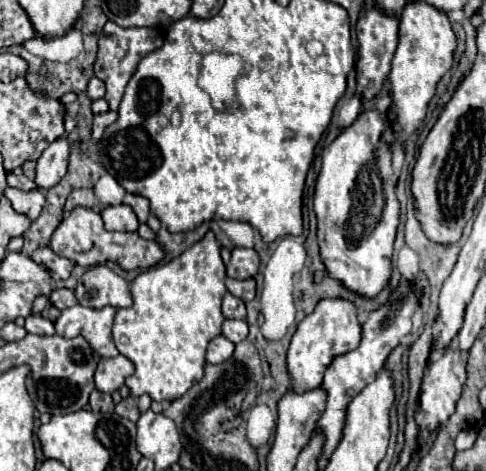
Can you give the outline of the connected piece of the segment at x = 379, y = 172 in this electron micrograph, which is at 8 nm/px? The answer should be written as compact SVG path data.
M368 110L348 126L328 148L322 152L322 170L314 190L314 212L318 218L318 244L320 258L330 278L338 280L354 294L376 298L390 282L392 276L392 246L400 224L400 204L394 194L392 182L392 152L390 146L380 140L386 130L378 116L378 110Z

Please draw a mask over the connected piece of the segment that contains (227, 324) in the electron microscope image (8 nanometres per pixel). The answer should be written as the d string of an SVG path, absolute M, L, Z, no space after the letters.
M224 320L222 336L228 338L230 342L238 344L248 336L248 324L244 320Z

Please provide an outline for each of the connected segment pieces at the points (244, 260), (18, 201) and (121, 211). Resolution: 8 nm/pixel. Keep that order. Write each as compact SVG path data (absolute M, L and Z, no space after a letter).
M234 248L226 270L228 270L230 278L248 280L248 278L256 276L258 266L260 266L260 258L258 258L256 250L252 250L252 248Z
M8 188L4 194L12 202L12 208L20 214L26 214L30 220L36 220L36 216L42 212L42 206L46 202L46 196L40 188L30 190L30 192L24 192L18 188Z
M126 204L108 206L100 212L100 216L104 220L104 228L108 228L108 230L118 230L118 232L136 232L138 230L136 214Z

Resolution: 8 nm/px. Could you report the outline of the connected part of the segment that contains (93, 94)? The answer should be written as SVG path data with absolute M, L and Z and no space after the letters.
M92 78L92 80L88 82L88 98L90 98L90 100L98 100L98 98L102 98L104 92L106 92L106 88L104 88L104 82L102 82L102 80Z

